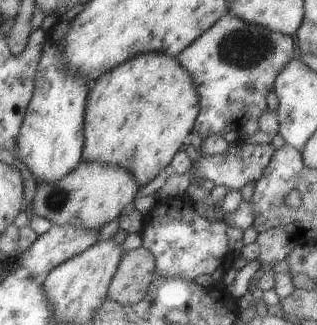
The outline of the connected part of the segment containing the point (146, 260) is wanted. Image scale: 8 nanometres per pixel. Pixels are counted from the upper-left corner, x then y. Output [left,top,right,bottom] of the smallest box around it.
[107,246,156,305]

